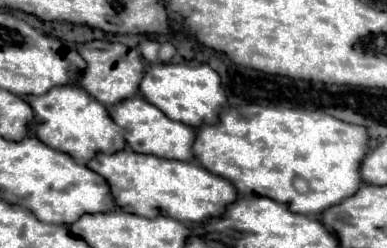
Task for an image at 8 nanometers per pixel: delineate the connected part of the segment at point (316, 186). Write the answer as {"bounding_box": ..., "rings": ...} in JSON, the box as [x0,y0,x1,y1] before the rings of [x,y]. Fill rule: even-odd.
{"bounding_box":[192,105,368,215],"rings":[[[244,105],[222,111],[218,123],[204,123],[204,127],[198,127],[192,149],[202,167],[208,167],[214,175],[228,175],[228,179],[236,183],[236,191],[240,191],[240,195],[270,197],[278,203],[288,203],[292,211],[300,211],[302,215],[318,215],[358,191],[362,183],[358,167],[366,155],[366,141],[368,135],[364,127],[344,123],[322,111]],[[296,179],[304,179],[308,183],[308,191],[300,193],[294,187]]]}

